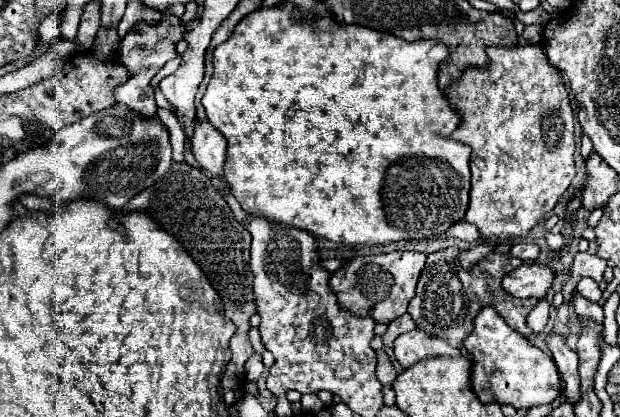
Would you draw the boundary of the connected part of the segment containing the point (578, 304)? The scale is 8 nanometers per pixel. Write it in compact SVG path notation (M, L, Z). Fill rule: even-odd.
M577 290L571 292L571 302L573 302L573 308L575 308L577 316L581 316L581 318L593 318L597 322L603 322L603 308L599 304L591 304Z

